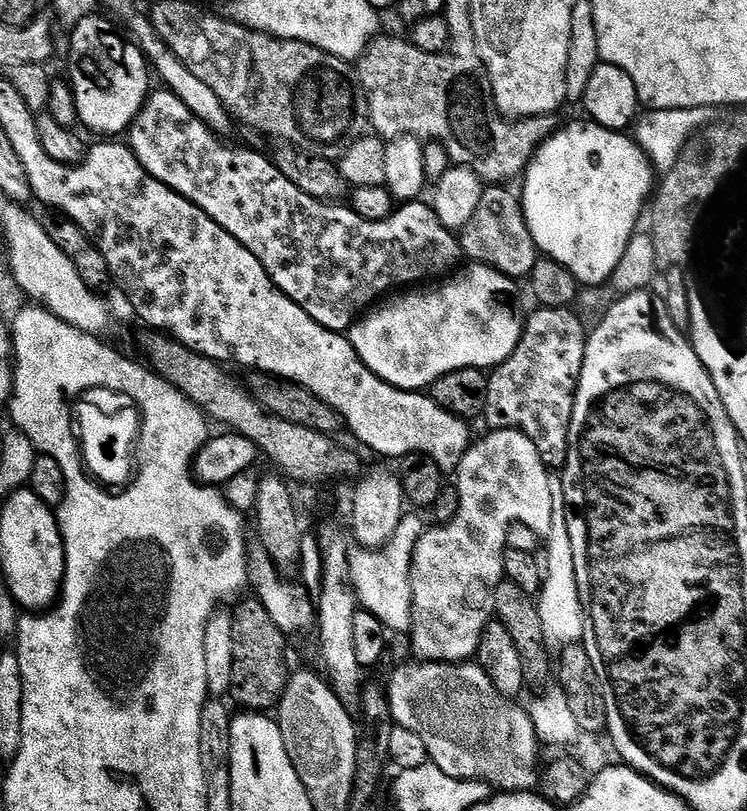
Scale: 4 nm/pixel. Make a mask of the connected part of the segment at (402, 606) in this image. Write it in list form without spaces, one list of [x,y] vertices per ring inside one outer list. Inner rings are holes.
[[[410,512],[402,519],[388,548],[361,549],[349,559],[351,584],[356,592],[359,607],[372,614],[387,631],[409,633],[414,617],[414,594],[411,584],[411,566],[417,540],[426,529],[426,523]]]

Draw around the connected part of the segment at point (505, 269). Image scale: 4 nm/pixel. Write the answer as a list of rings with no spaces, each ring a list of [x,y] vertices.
[[[488,186],[483,189],[483,196],[477,212],[468,225],[459,233],[459,242],[463,255],[480,266],[487,266],[501,272],[509,280],[517,282],[531,277],[538,259],[534,238],[524,220],[524,209],[519,195],[507,192],[500,186]]]

